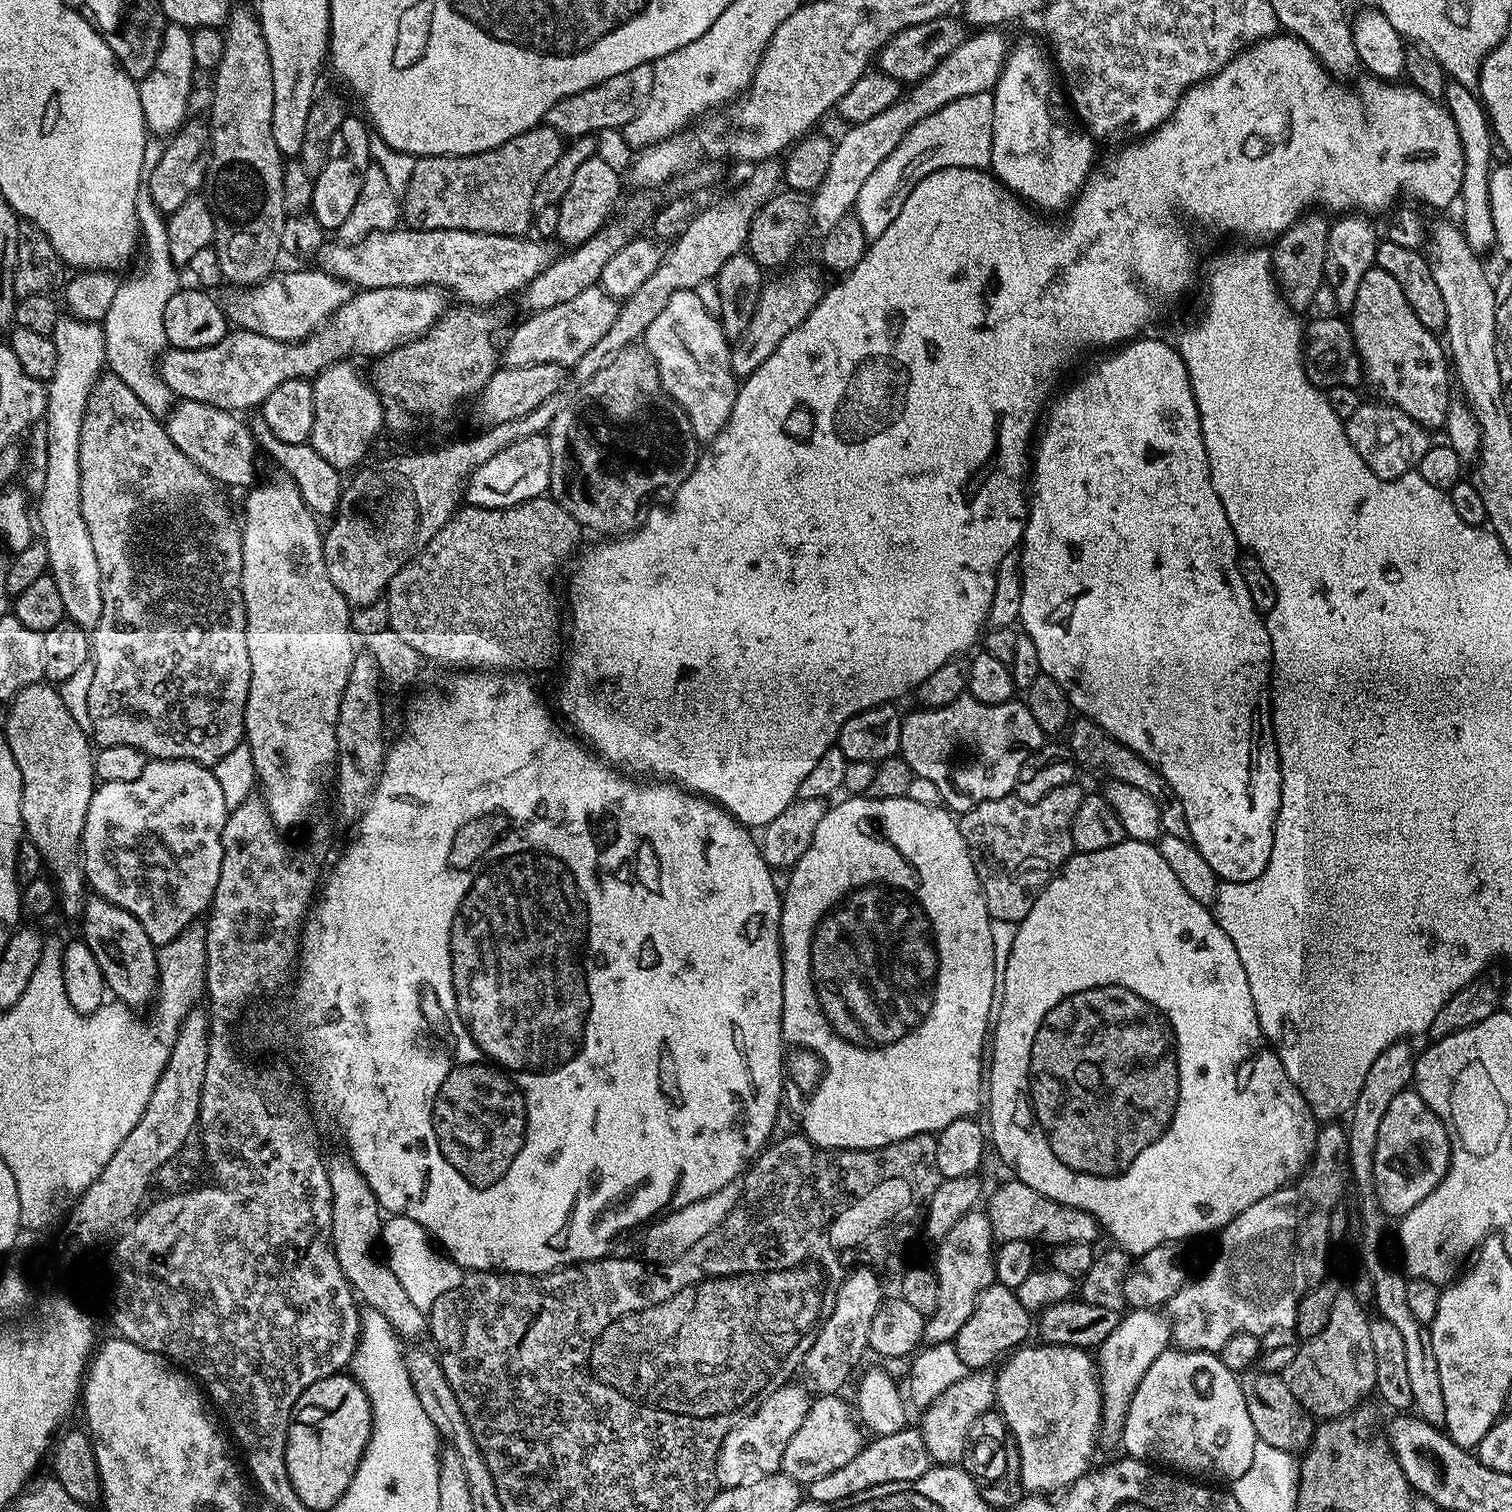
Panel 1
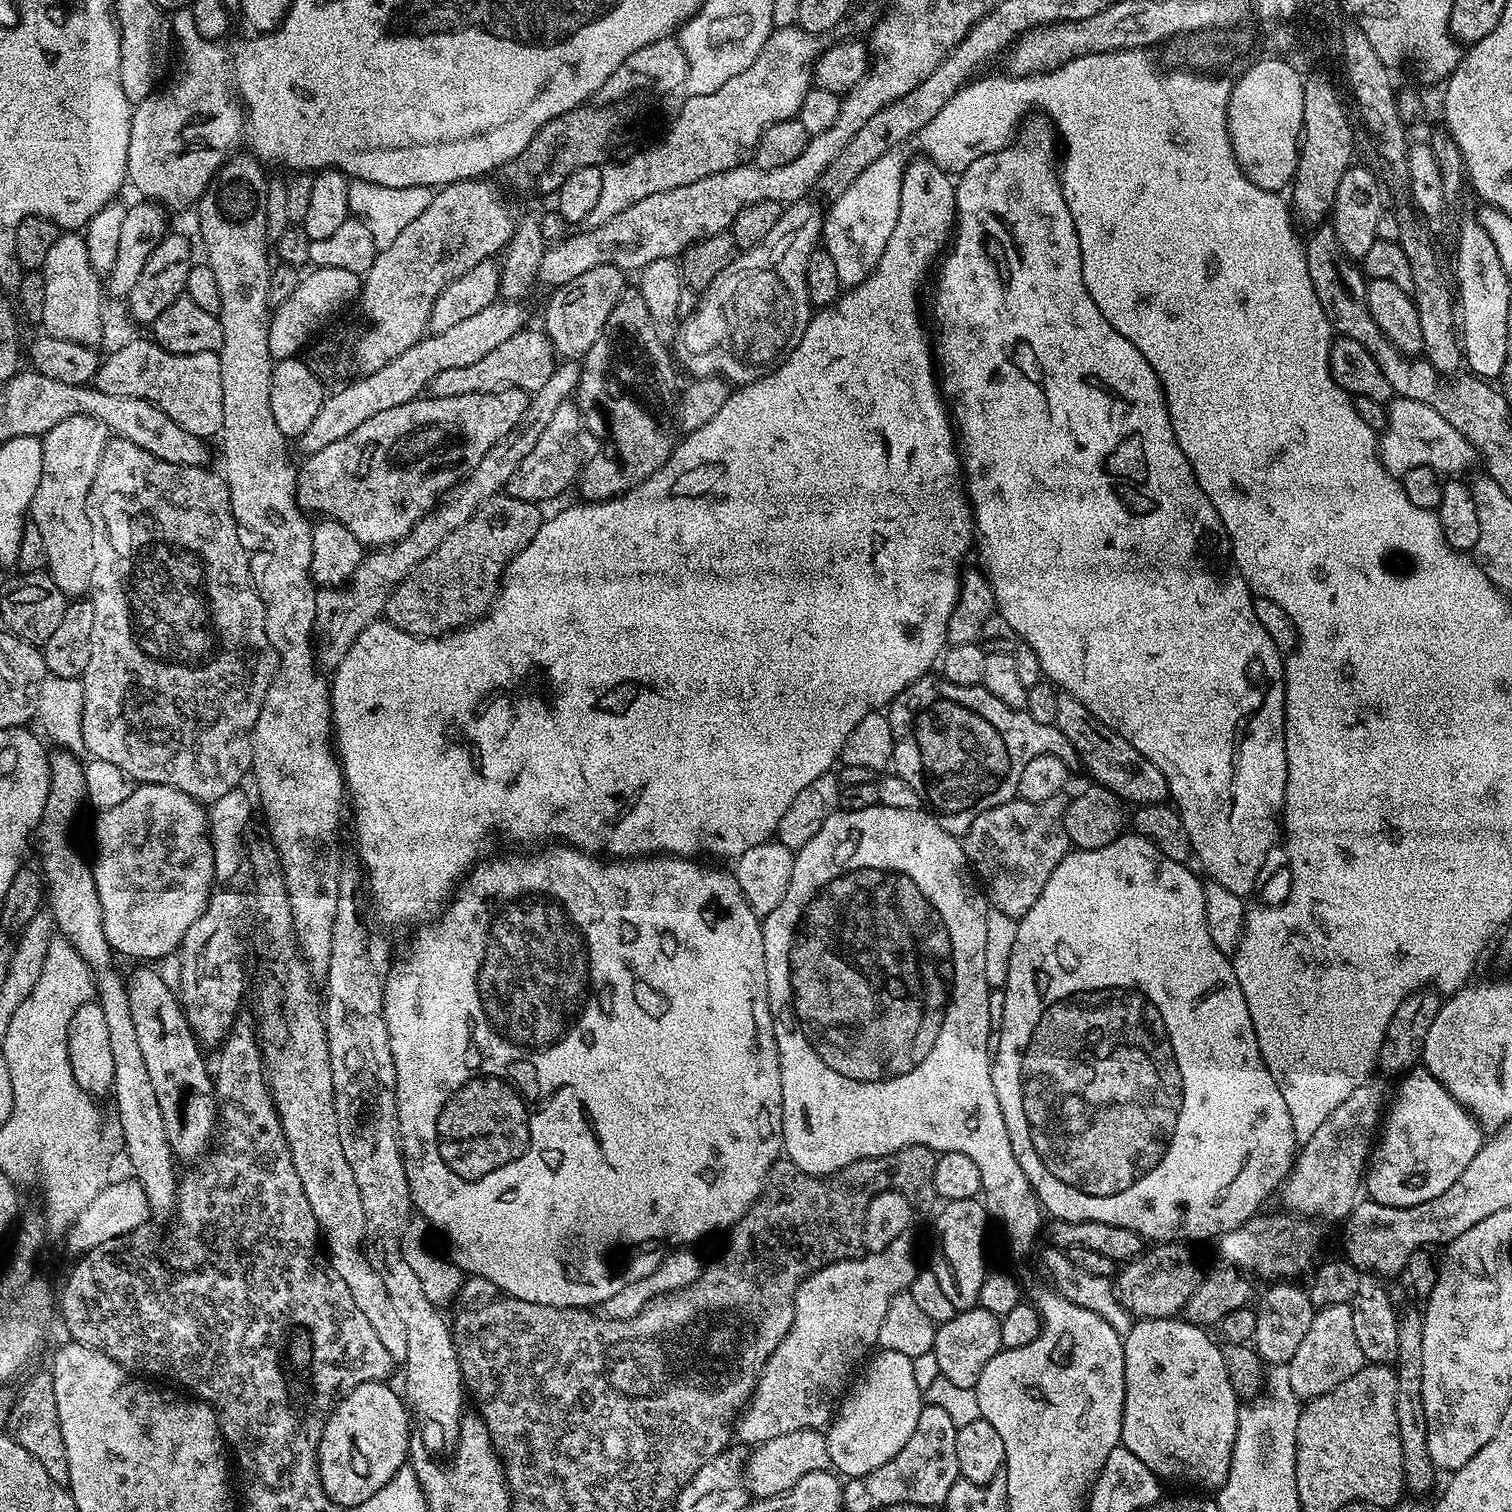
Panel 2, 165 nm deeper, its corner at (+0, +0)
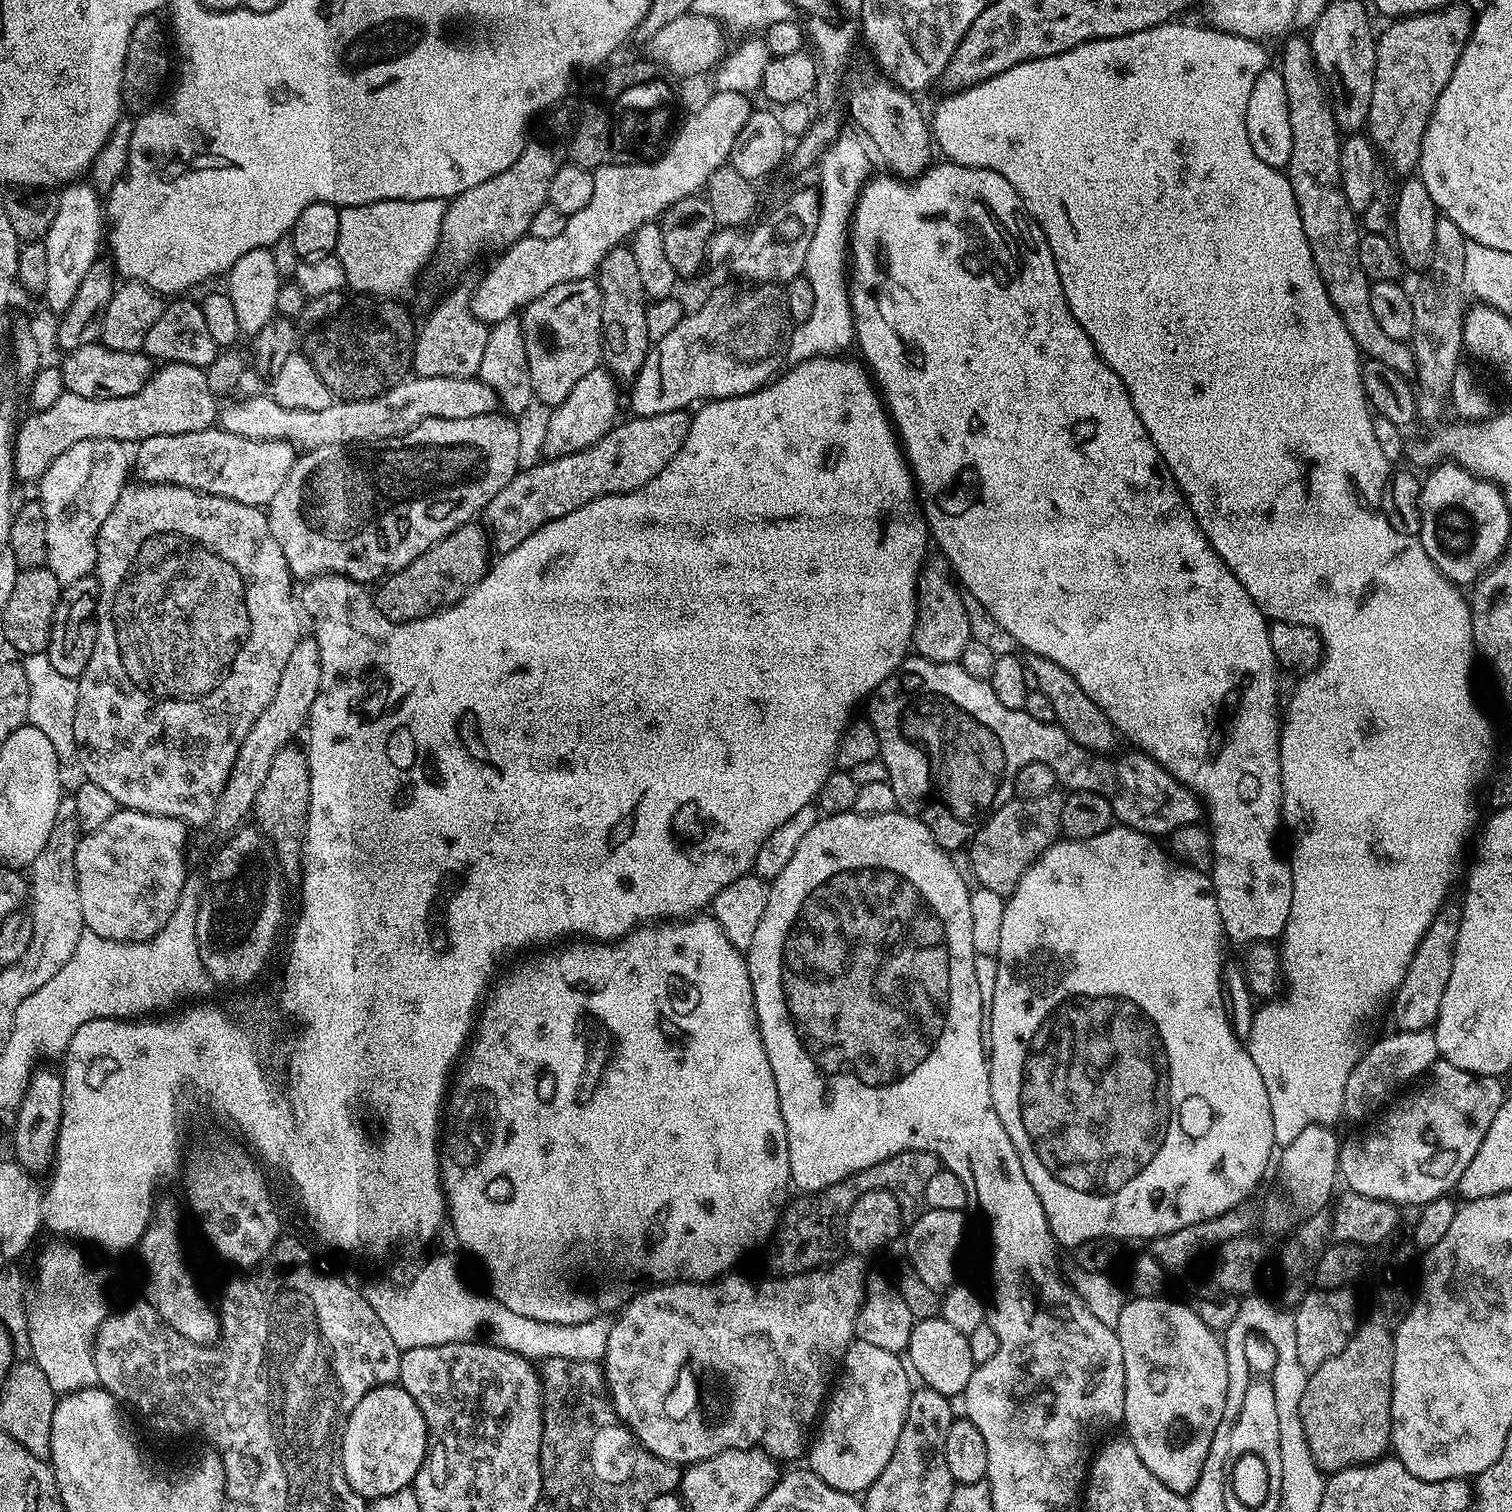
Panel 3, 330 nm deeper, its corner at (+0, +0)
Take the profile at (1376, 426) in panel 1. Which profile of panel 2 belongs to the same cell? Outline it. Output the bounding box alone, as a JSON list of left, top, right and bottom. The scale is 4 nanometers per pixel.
[1378,396,1478,477]

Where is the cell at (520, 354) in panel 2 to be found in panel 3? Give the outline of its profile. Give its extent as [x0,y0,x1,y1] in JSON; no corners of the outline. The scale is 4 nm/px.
[218,376,495,446]

